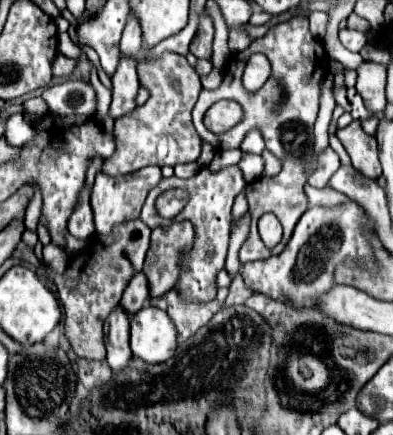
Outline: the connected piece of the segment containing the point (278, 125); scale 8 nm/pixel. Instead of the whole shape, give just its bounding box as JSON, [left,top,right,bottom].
[192,18,328,264]

